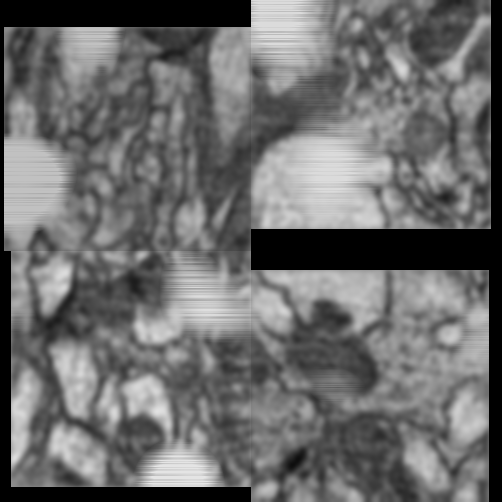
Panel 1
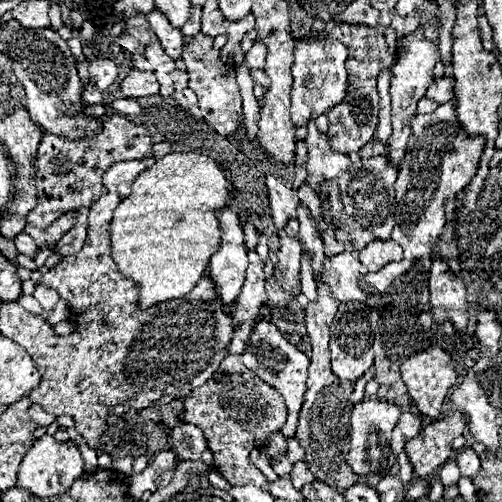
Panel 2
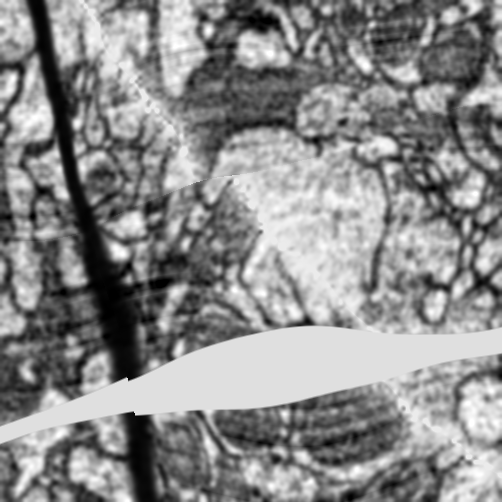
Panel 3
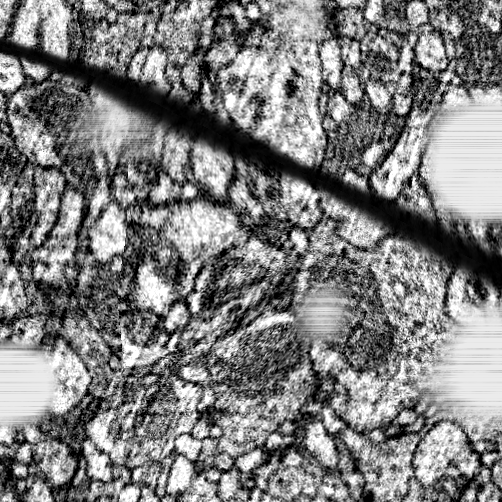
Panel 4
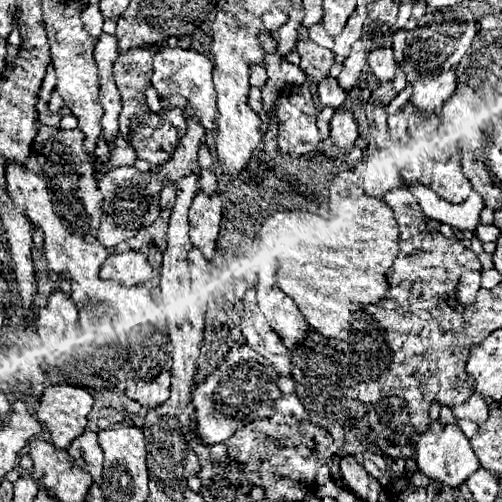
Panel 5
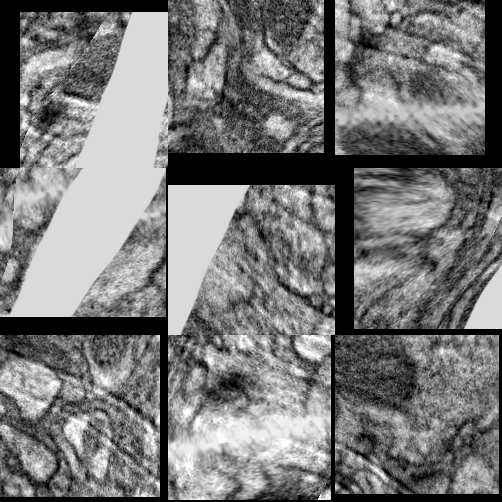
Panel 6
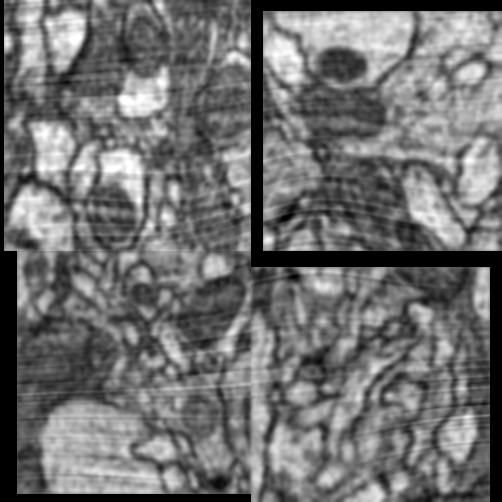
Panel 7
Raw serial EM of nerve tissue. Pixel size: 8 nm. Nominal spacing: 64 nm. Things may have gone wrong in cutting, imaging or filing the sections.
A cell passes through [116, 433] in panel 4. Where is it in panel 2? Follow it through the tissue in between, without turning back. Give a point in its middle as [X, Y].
[371, 424]

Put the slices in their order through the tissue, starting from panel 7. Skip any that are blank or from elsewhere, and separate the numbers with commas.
7, 1, 3, 5, 2, 6, 4

